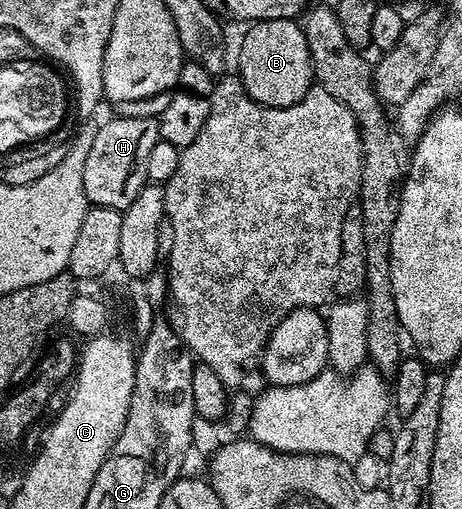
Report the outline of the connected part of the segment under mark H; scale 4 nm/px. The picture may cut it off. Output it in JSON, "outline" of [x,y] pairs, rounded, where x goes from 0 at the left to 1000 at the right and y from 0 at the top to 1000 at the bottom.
{"outline":[[[247,228],[247,236],[212,250],[206,279],[197,279],[188,320],[180,326],[180,373],[199,407],[245,409],[264,418],[284,397],[292,397],[292,381],[301,381],[323,354],[318,308],[327,305],[344,261],[333,230]]]}

